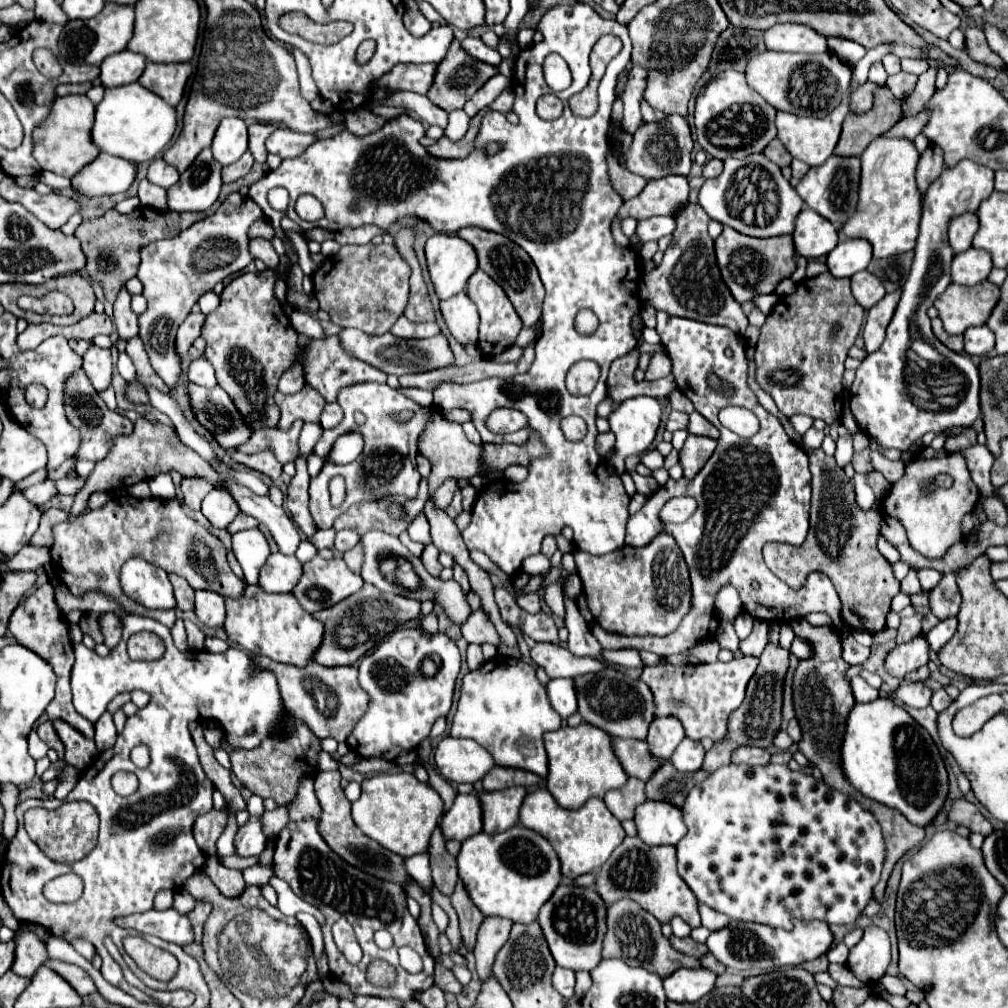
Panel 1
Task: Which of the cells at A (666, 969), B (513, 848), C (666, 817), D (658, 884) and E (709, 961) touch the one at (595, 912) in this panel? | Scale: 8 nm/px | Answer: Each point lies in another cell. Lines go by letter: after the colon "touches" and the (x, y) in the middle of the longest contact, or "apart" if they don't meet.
A: touches (605, 932)
B: touches (548, 899)
C: apart
D: touches (600, 895)
E: apart

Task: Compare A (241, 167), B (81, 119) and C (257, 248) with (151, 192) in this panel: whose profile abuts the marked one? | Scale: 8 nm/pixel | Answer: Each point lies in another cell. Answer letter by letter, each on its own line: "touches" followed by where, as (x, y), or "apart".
A: apart
B: apart
C: apart

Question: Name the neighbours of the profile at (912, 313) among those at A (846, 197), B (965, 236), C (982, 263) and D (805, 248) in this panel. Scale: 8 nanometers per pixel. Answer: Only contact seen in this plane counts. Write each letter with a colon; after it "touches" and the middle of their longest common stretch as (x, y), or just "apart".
A: apart
B: touches (949, 228)
C: touches (950, 268)
D: apart

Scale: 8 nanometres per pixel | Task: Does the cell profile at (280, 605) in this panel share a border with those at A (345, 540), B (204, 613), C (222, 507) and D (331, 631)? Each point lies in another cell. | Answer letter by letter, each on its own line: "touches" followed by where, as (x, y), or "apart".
A: apart
B: touches (225, 611)
C: apart
D: touches (323, 635)

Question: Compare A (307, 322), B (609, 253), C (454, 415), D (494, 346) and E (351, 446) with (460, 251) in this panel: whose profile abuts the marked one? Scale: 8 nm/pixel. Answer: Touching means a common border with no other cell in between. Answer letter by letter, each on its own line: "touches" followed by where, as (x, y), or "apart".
A: apart
B: touches (446, 232)
C: apart
D: touches (469, 278)
E: apart

